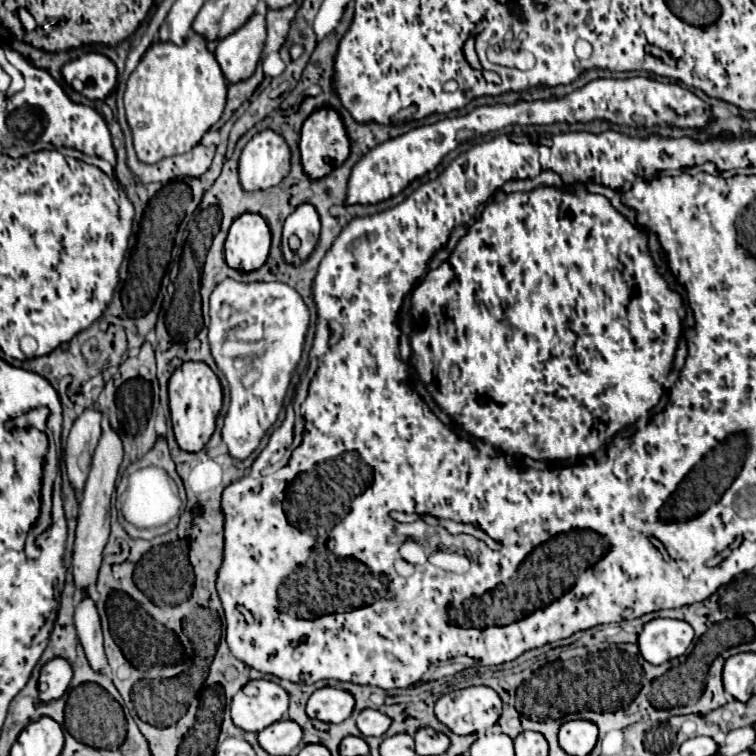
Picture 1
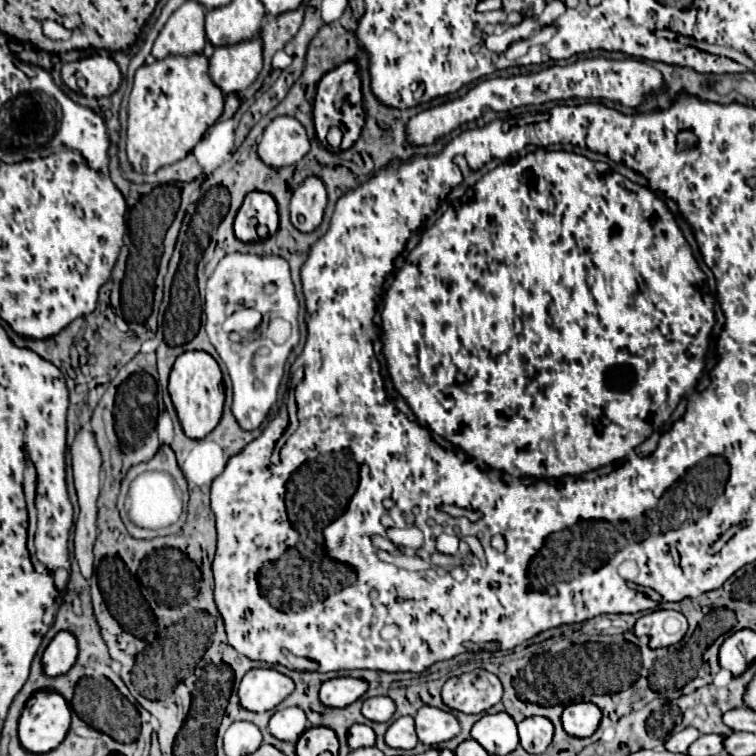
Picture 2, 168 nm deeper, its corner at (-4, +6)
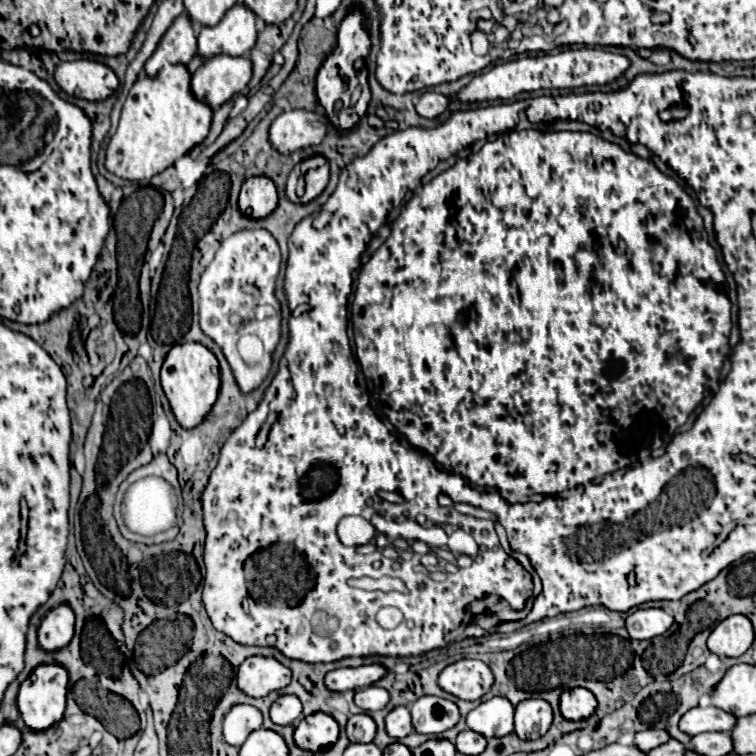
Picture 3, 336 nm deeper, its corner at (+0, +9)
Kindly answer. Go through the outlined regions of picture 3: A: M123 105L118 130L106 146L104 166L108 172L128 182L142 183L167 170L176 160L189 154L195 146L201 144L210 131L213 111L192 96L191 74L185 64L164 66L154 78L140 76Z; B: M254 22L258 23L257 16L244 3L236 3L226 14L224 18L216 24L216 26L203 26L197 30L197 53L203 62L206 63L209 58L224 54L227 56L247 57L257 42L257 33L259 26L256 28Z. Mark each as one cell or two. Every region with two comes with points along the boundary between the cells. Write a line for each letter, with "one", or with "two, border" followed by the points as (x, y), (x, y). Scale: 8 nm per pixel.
A: one
B: one

